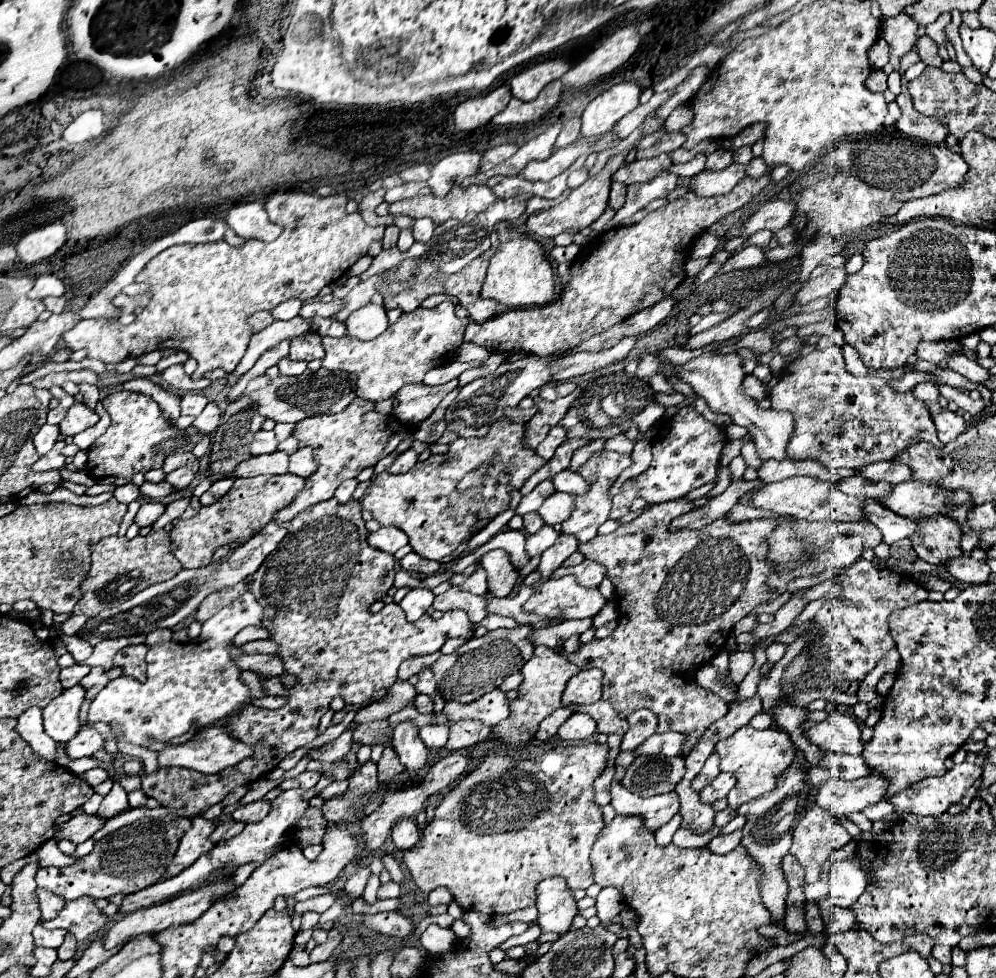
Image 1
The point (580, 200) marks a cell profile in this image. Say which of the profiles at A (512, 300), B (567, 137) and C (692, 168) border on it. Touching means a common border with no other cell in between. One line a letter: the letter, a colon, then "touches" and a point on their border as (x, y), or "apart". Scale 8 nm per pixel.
A: touches (533, 235)
B: apart
C: apart

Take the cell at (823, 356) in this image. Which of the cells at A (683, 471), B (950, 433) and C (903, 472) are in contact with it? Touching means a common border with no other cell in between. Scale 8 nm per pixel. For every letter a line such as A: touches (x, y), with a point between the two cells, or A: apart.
A: apart
B: touches (936, 431)
C: touches (875, 462)

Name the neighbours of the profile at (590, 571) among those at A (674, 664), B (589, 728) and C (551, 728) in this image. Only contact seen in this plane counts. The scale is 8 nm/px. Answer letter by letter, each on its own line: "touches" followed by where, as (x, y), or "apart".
A: touches (598, 563)
B: apart
C: apart

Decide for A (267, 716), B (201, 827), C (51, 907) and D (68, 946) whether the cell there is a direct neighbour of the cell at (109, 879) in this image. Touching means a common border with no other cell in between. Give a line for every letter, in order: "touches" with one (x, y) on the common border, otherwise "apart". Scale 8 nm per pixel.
A: touches (182, 816)
B: touches (177, 848)
C: touches (53, 892)
D: apart

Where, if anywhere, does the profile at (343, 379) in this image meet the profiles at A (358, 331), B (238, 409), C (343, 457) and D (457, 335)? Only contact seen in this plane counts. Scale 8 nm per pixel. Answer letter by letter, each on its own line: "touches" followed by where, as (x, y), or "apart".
A: apart
B: touches (256, 403)
C: touches (327, 414)
D: touches (347, 372)

